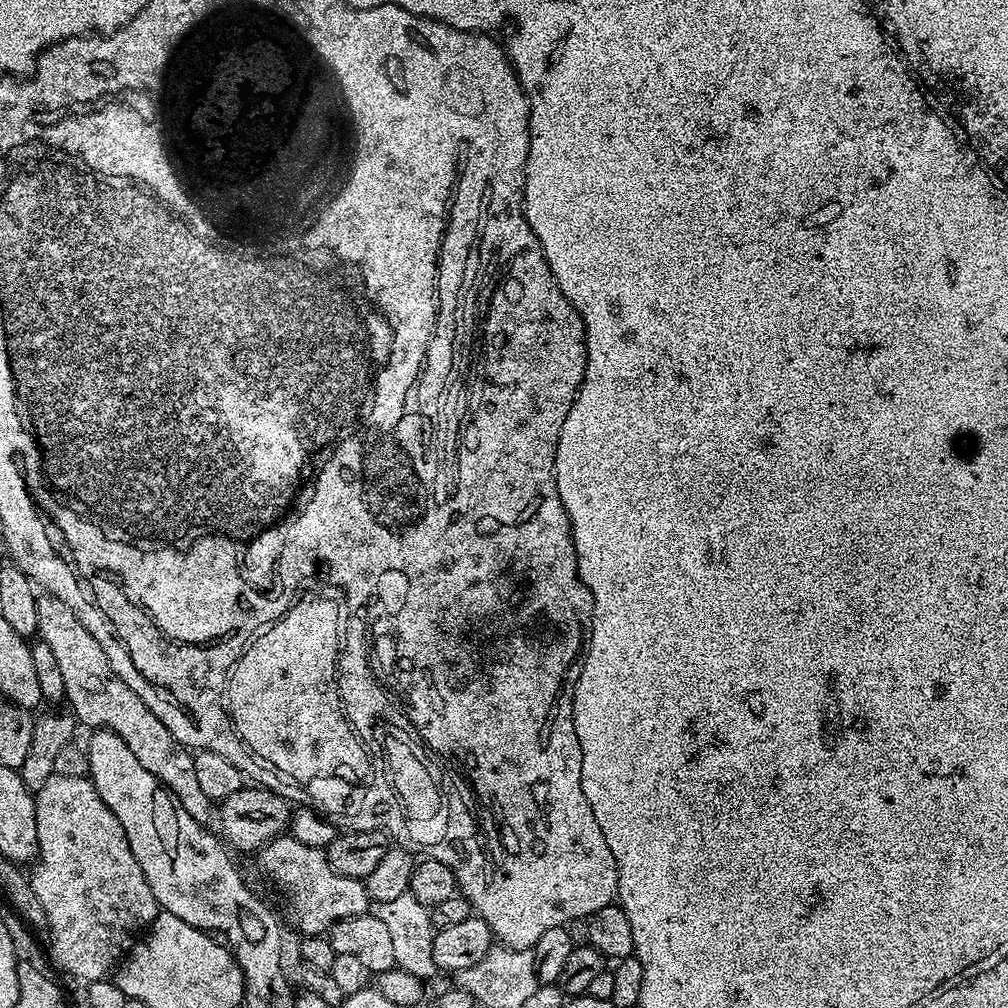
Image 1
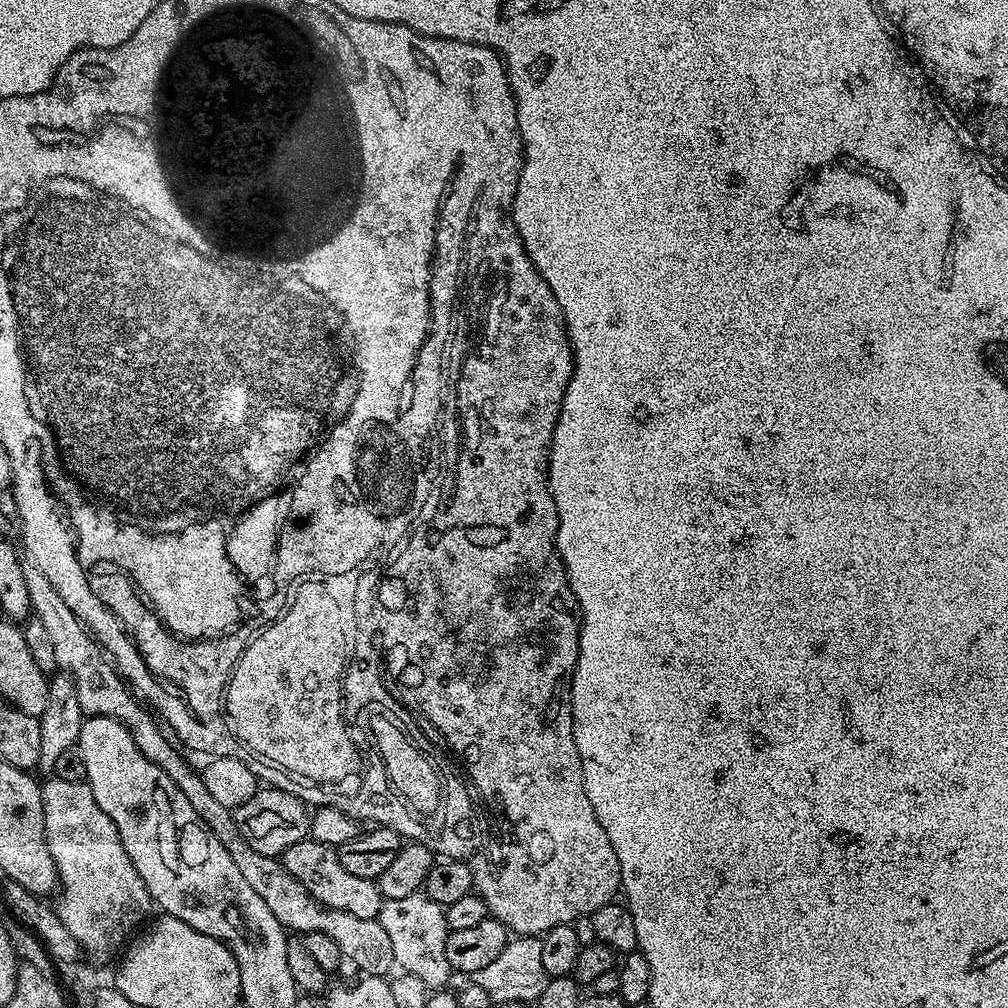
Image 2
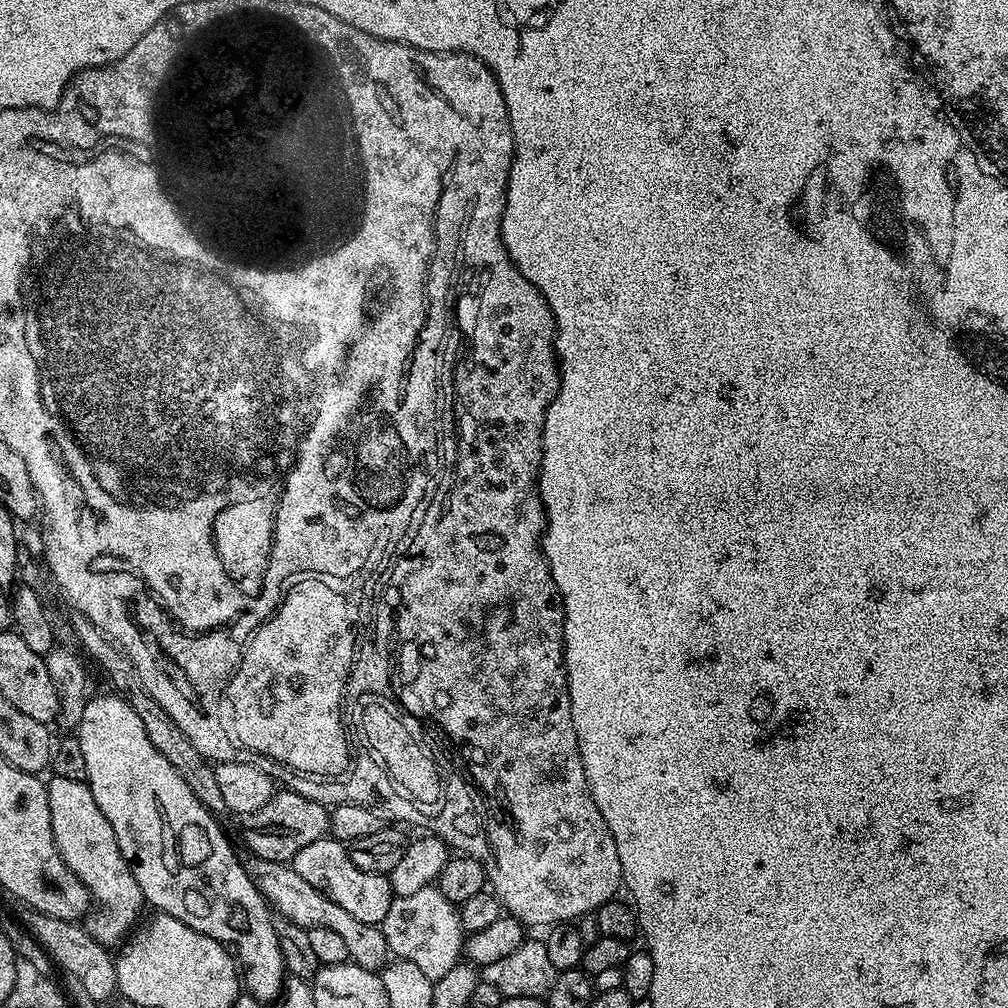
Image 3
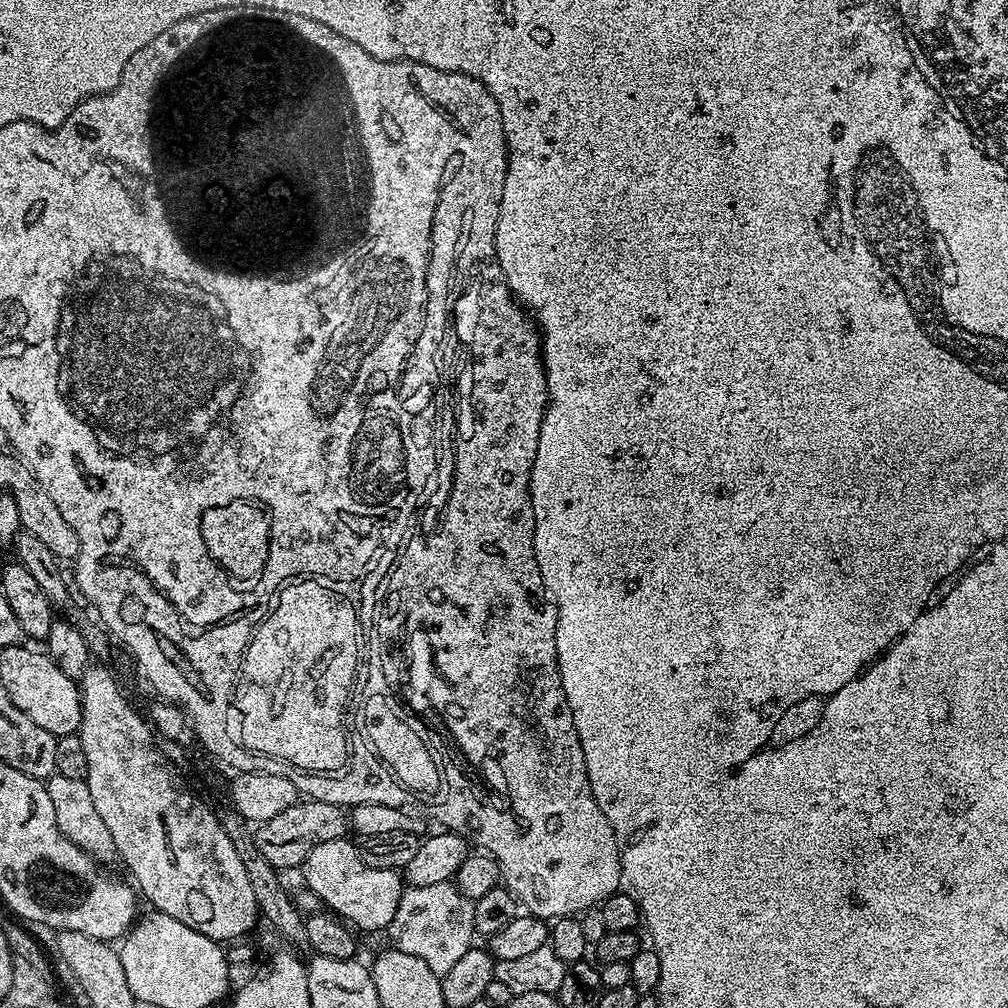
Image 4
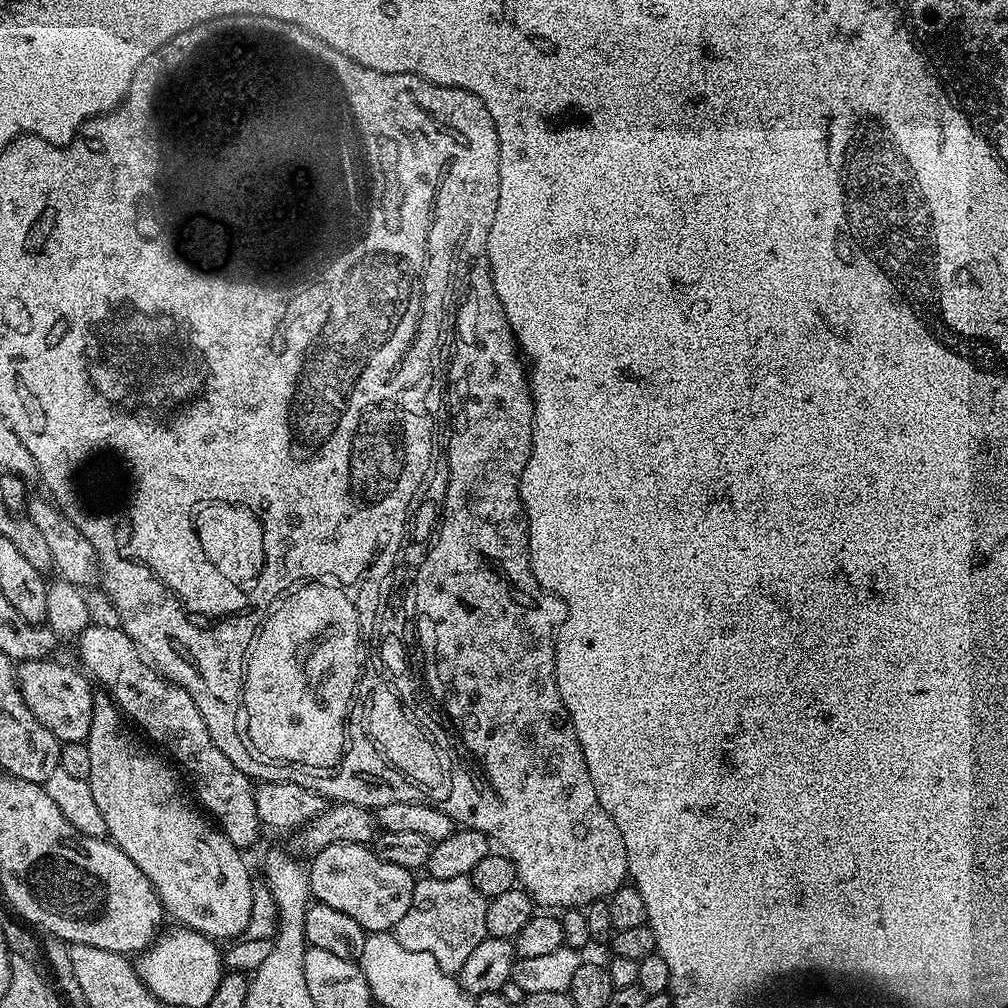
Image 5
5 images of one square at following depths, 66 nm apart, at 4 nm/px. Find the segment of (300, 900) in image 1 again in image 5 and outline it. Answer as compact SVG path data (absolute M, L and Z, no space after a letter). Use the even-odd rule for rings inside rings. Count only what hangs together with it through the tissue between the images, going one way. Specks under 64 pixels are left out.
M335 844L334 846L326 846L322 851L317 852L311 857L310 863L307 865L308 870L308 891L319 903L326 906L334 906L334 910L342 910L342 914L350 914L350 918L354 918L354 922L358 922L358 926L362 926L365 933L374 932L391 933L395 929L398 922L402 922L402 914L406 914L406 910L410 910L410 902L414 898L414 886L417 877L411 871L402 866L398 866L389 860L383 860L381 856L376 855L375 851L367 844Z

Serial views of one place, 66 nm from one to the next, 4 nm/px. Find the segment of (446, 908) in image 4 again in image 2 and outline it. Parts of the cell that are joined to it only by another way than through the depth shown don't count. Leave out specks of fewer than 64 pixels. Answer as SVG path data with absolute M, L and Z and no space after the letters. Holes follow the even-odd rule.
M418 891L406 898L385 900L378 919L382 930L386 930L390 938L397 965L407 975L418 977L428 990L443 989L447 985L444 983L453 979L450 962L446 962L446 942L450 929L441 904L424 895L423 891Z

